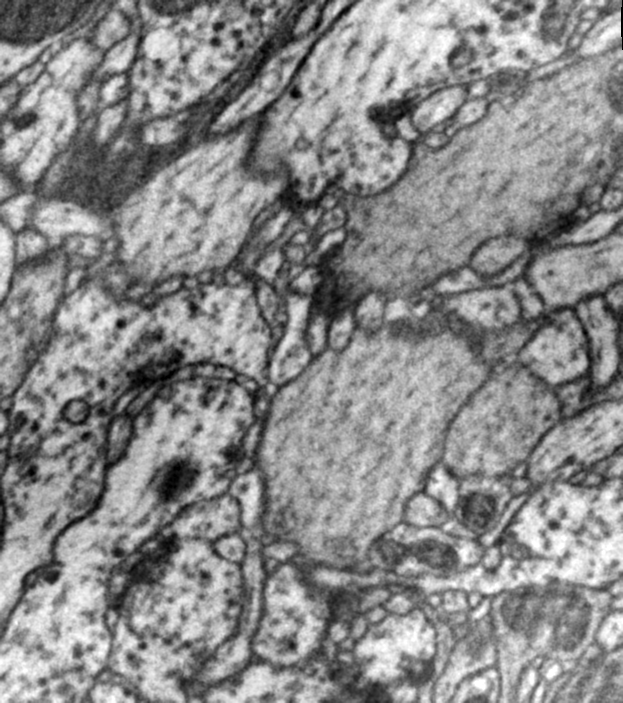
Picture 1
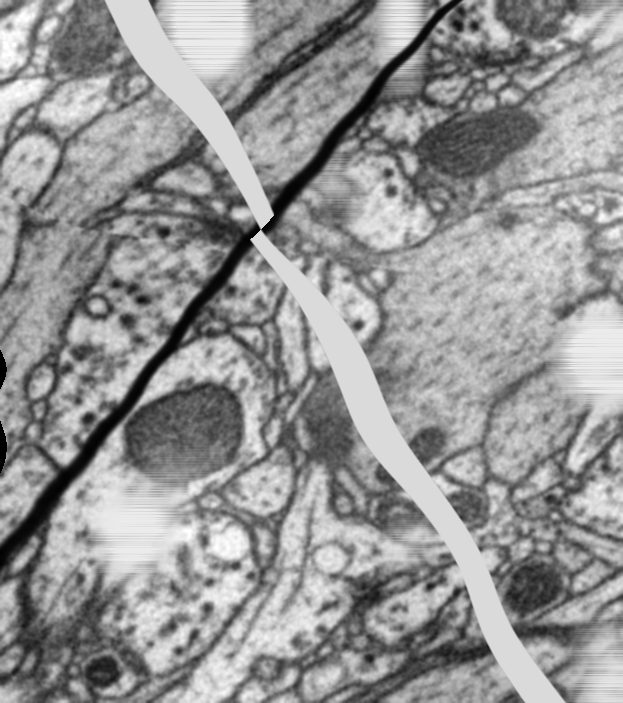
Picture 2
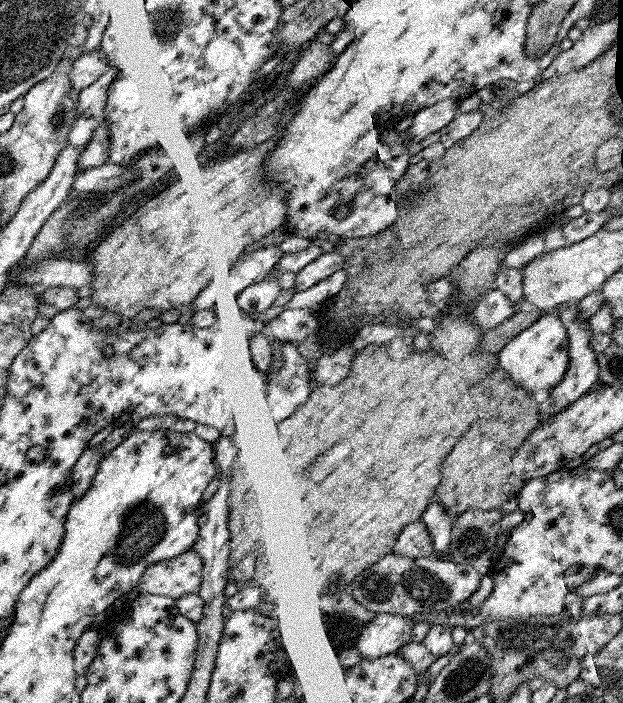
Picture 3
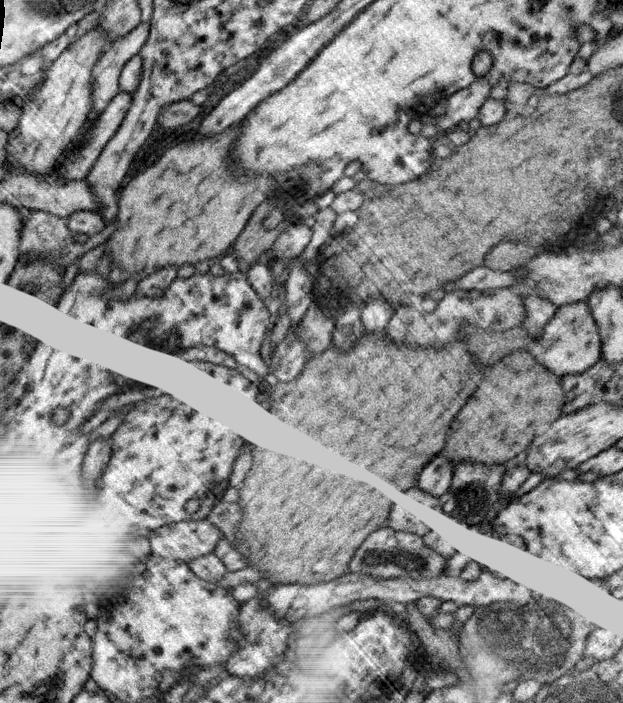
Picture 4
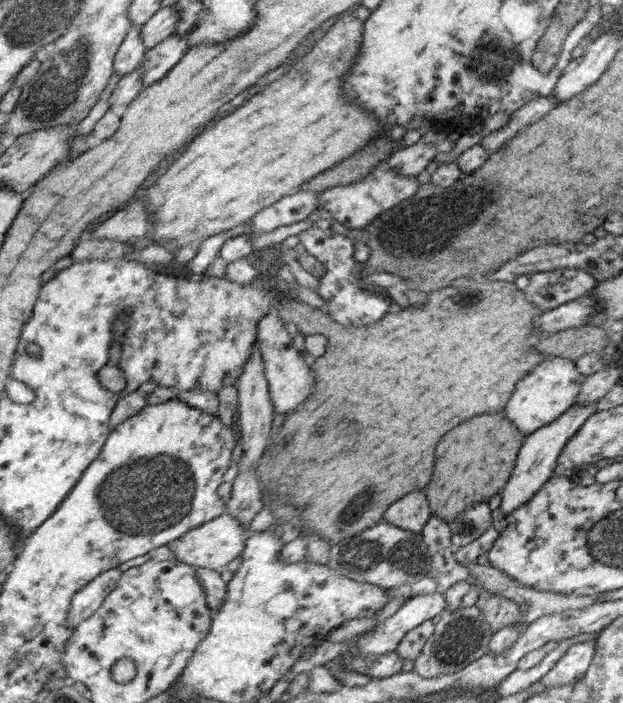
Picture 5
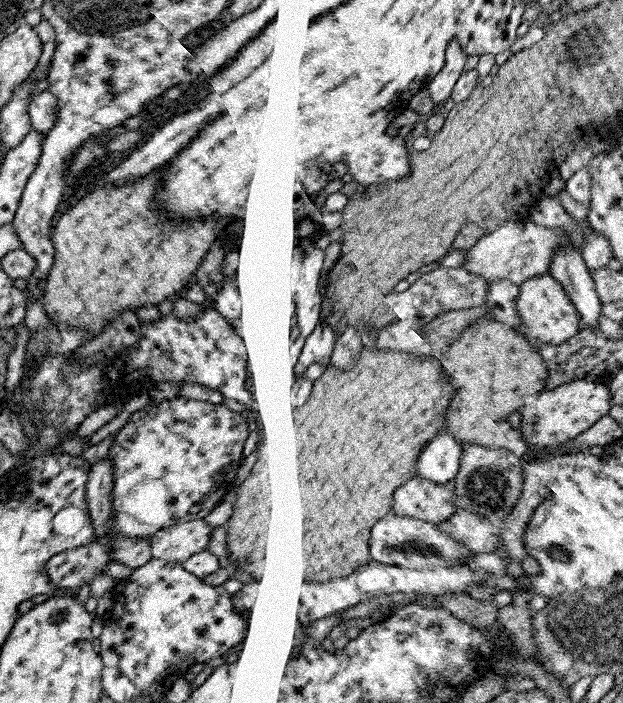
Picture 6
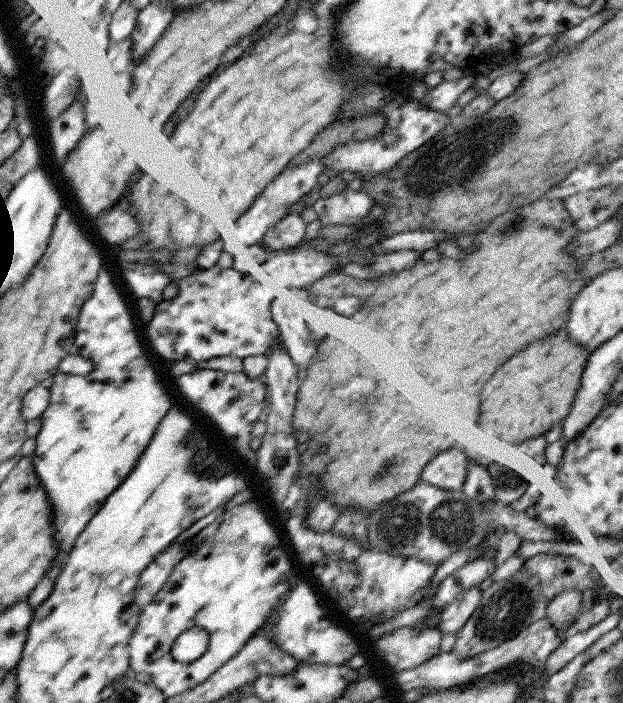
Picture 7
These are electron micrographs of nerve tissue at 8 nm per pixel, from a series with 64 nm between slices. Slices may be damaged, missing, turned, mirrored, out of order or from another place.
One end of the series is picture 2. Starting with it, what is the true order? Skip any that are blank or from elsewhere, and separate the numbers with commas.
2, 5, 7, 3, 1, 4, 6

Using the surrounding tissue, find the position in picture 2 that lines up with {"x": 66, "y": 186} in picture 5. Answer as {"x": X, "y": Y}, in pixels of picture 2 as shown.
{"x": 104, "y": 141}

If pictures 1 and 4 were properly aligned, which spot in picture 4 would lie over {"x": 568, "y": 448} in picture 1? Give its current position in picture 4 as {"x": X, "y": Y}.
{"x": 564, "y": 442}

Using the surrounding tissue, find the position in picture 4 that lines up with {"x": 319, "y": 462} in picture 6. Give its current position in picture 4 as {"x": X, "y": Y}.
{"x": 306, "y": 471}

